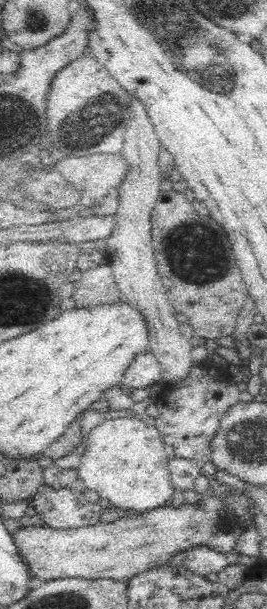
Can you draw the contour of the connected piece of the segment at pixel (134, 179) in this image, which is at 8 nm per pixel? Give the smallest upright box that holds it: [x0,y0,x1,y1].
[106,99,194,388]

